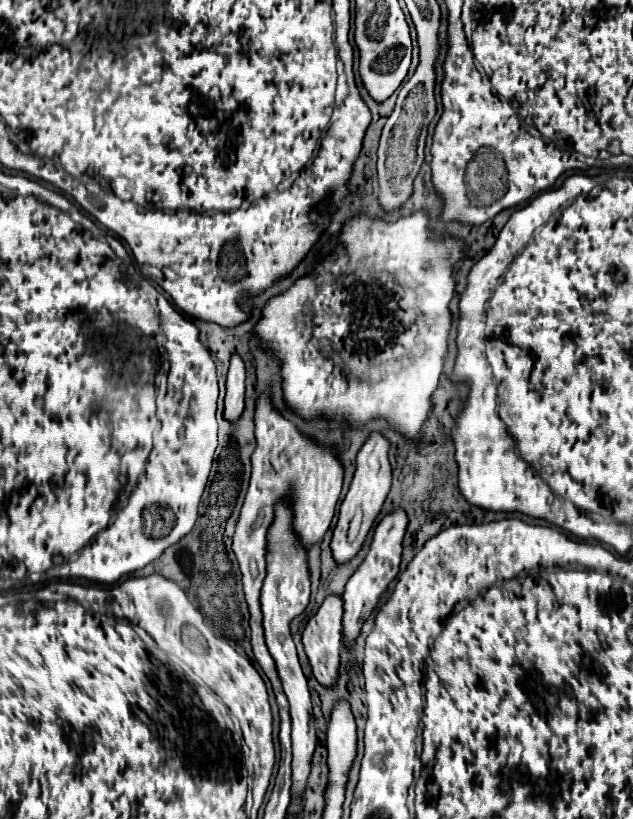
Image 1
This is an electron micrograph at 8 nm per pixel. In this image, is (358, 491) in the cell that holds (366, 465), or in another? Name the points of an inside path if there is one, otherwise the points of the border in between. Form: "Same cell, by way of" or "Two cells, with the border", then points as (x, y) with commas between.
Same cell, by way of (364, 479)

